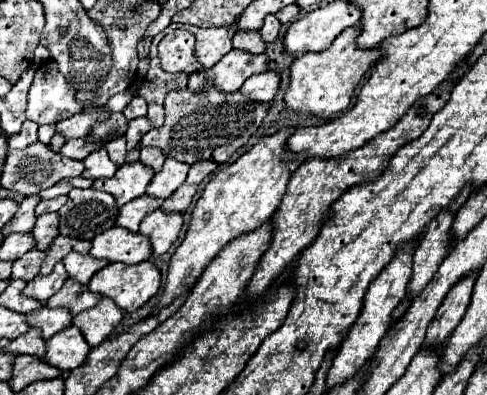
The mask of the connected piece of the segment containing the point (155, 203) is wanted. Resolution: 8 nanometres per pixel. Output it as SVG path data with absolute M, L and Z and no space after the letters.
M143 194L141 198L137 198L137 200L133 200L133 202L129 202L129 204L125 204L125 206L121 208L119 218L117 218L117 226L123 226L123 228L127 228L127 230L131 230L131 232L137 232L141 220L143 220L149 212L161 208L161 204L163 204L161 198L151 198L151 196Z

